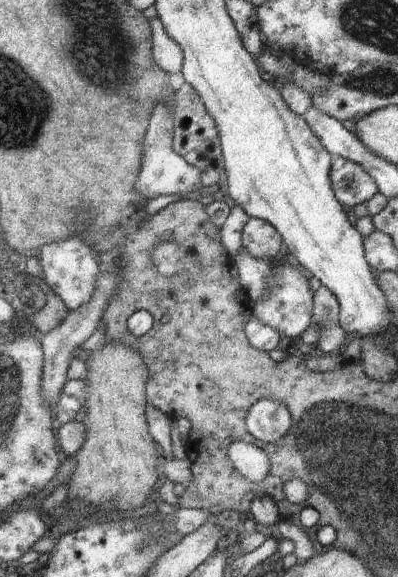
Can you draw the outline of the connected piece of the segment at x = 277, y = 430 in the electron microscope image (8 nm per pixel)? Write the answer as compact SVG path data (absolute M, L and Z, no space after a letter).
M265 398L249 410L246 424L254 438L271 443L280 441L289 433L293 419L286 405L280 401Z

